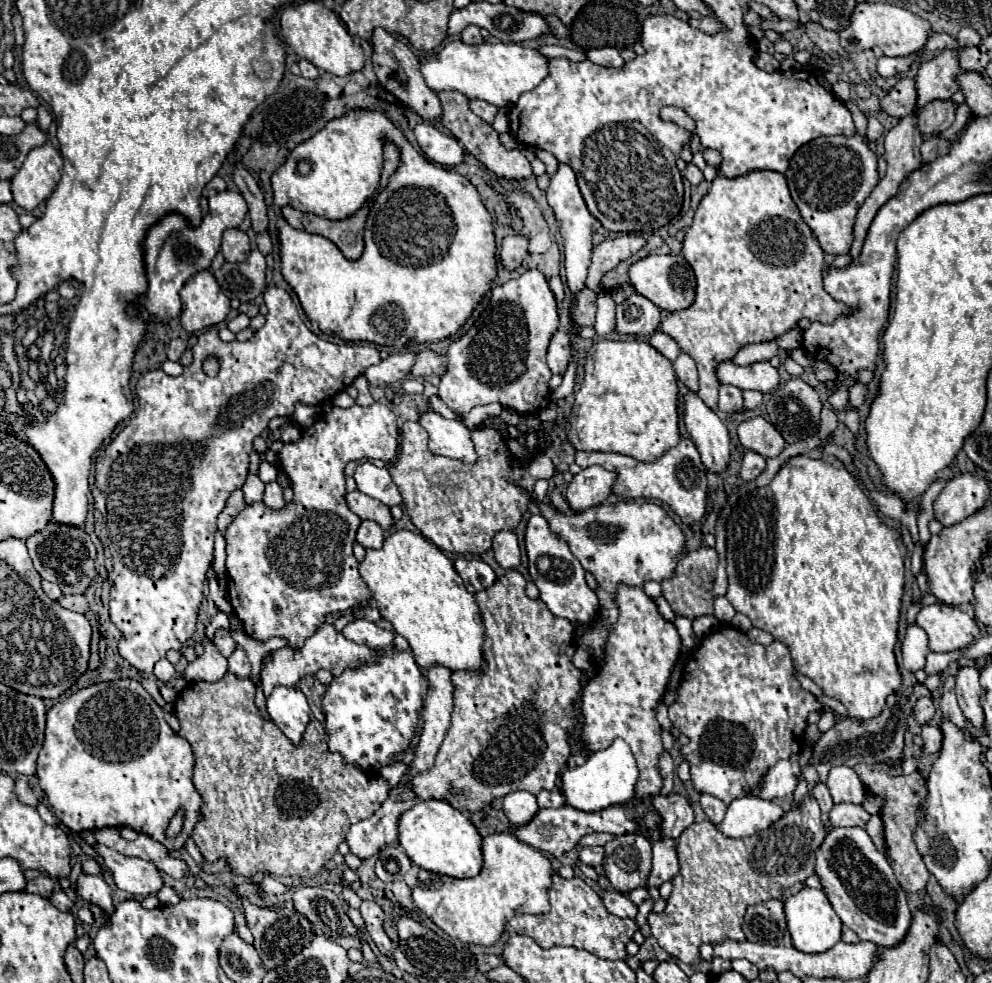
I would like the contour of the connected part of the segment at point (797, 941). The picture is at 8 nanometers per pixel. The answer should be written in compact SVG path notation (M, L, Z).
M804 888L798 894L786 898L784 912L786 912L786 922L788 922L788 930L790 930L794 948L816 954L816 952L826 952L836 942L840 942L840 932L842 932L840 918L836 916L830 900L824 896L822 890Z

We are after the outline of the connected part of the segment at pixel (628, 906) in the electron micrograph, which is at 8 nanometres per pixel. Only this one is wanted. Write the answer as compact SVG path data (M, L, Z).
M610 890L602 896L602 900L604 900L604 906L608 908L608 912L612 912L618 918L636 918L636 914L638 914L638 906L632 904L632 900L620 892Z

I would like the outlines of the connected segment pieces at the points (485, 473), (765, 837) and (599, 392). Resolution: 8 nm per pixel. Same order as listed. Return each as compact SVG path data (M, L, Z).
M404 422L400 454L390 476L402 494L402 504L412 524L438 548L450 554L484 554L492 546L492 538L500 530L514 530L528 504L538 478L550 480L554 464L546 454L534 456L530 462L516 460L504 438L494 428L472 428L470 436L478 454L474 464L438 456L428 448L428 432L418 422Z
M806 766L808 796L804 804L786 812L768 830L748 838L728 838L710 820L694 822L678 838L680 872L672 878L674 890L662 912L650 912L648 924L658 944L674 958L686 964L698 964L698 946L704 942L722 942L726 938L746 940L742 922L748 906L770 898L782 898L788 888L814 874L816 848L824 842L826 830L820 822L820 808L812 788L820 776L814 766Z
M598 340L586 354L584 382L576 392L572 412L568 416L566 440L574 450L582 452L616 452L632 456L640 462L654 462L666 450L680 442L678 434L678 384L672 362L642 340Z

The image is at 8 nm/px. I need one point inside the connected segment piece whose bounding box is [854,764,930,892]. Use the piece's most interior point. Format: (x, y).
(902, 794)

